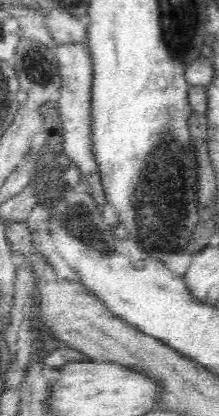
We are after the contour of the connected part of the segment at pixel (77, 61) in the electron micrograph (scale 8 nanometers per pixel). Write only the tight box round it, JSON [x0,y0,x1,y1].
[54,42,107,210]

